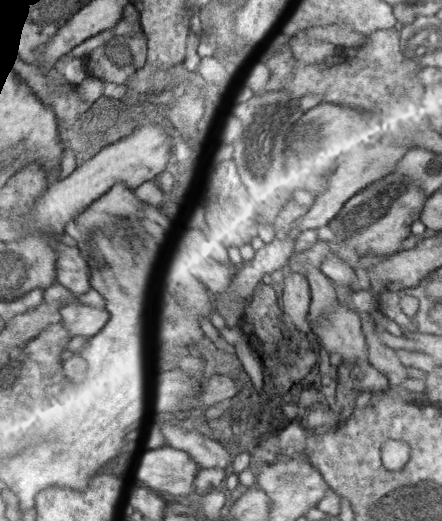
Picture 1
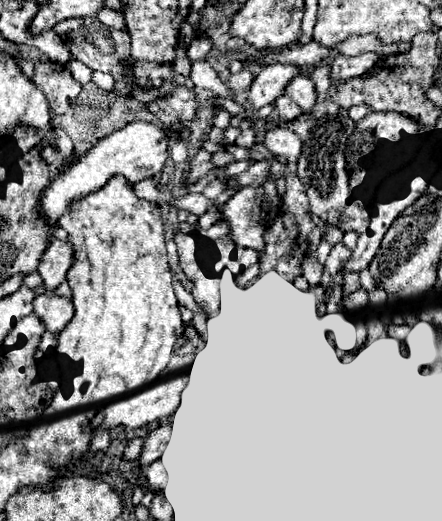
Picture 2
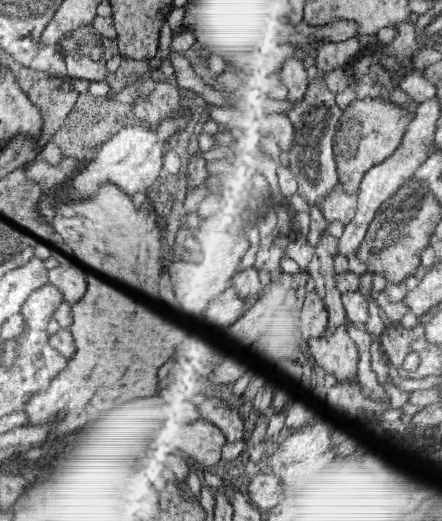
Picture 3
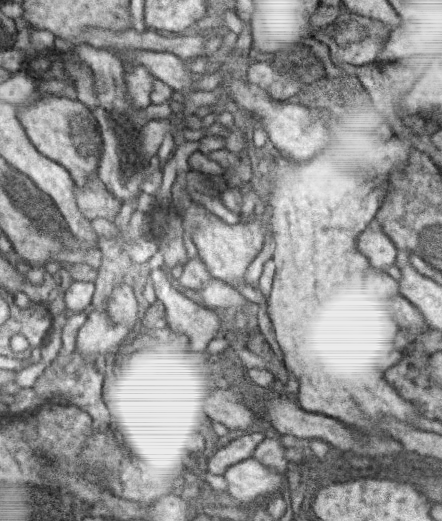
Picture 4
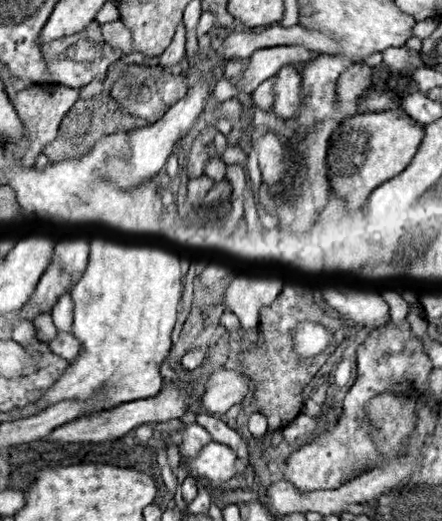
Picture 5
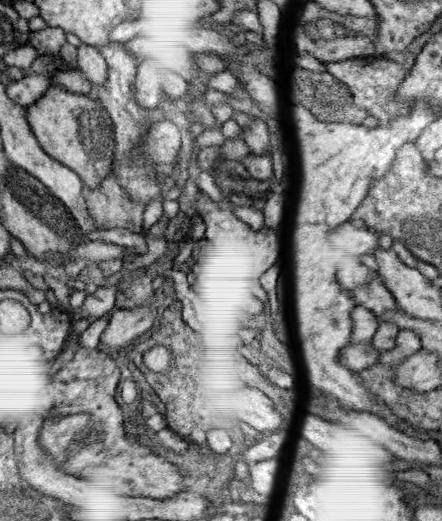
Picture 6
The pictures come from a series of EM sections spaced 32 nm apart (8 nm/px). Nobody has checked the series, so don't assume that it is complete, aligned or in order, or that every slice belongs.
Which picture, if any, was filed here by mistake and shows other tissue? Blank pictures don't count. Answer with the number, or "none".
none

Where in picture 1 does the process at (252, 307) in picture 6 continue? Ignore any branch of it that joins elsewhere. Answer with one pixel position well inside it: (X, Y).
(215, 277)

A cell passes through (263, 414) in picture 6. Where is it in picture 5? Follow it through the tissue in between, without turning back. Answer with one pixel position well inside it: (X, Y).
(225, 388)

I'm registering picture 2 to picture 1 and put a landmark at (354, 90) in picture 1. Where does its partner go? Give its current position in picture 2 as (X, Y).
(395, 98)

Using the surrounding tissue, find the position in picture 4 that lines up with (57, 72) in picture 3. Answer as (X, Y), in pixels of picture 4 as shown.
(386, 59)

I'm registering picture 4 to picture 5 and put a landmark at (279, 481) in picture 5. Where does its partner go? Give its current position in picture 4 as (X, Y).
(171, 495)

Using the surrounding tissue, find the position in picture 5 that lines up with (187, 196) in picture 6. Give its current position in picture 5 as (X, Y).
(254, 225)

